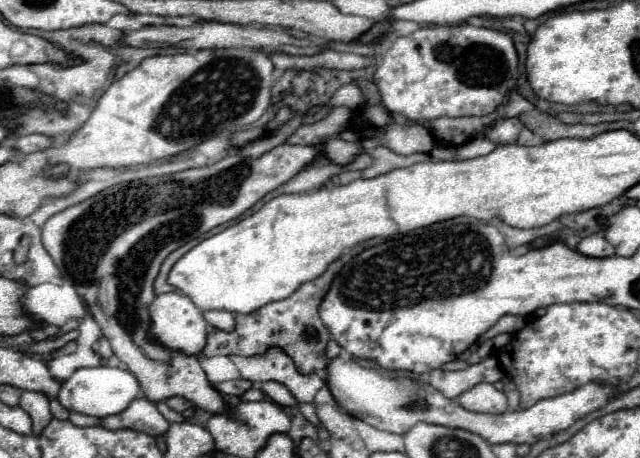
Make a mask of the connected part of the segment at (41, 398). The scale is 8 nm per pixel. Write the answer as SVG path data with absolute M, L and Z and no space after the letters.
M24 390L20 396L20 408L24 412L30 414L32 422L34 422L34 434L38 436L44 426L52 420L50 414L50 400L44 392L32 392L32 390Z

